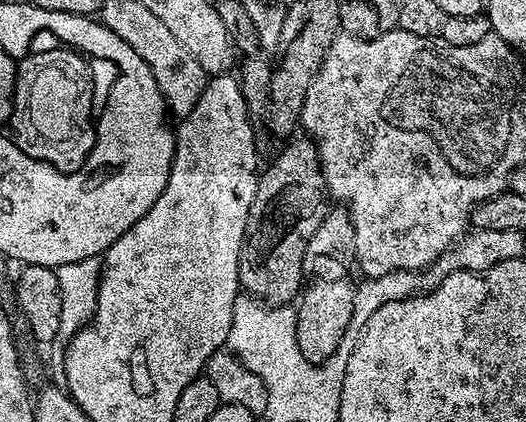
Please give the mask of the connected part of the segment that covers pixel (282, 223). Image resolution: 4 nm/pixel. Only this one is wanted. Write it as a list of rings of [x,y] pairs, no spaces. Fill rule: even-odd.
[[[308,137],[300,138],[294,138],[292,140],[294,143],[290,147],[283,148],[278,153],[277,160],[266,171],[264,168],[260,172],[255,197],[251,201],[251,209],[247,217],[245,236],[241,242],[239,277],[237,278],[240,290],[265,305],[289,305],[298,298],[303,287],[301,270],[305,267],[304,259],[309,251],[309,238],[321,224],[323,214],[321,162],[313,140]]]

